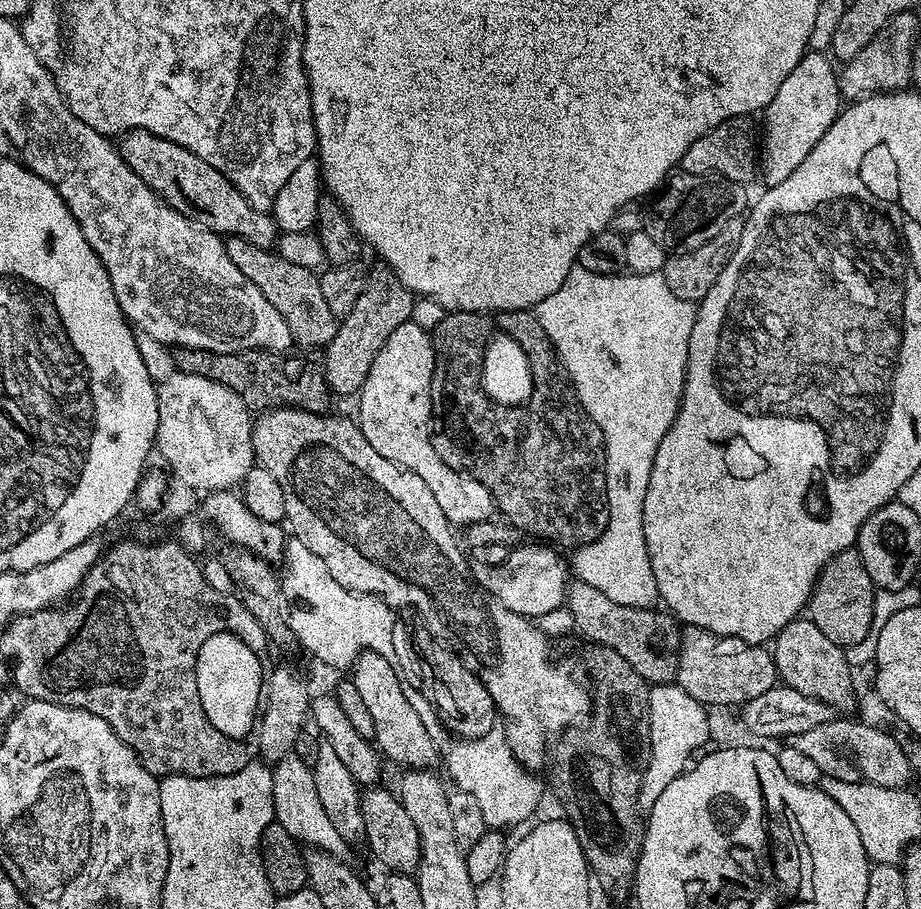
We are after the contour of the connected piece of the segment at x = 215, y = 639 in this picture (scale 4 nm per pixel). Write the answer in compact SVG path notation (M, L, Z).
M219 632L202 642L196 663L196 693L202 702L206 718L222 734L235 740L243 740L258 724L258 713L262 708L262 697L266 692L266 674L258 662L258 654L229 632Z

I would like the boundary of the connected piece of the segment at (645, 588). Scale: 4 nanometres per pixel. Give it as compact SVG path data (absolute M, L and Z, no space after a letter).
M608 536L575 549L575 579L594 586L594 590L602 590L610 602L618 602L621 606L655 609L660 600L660 591L658 582L654 582L654 566L650 566L650 550L646 550L646 542L640 542L640 536L638 548L626 548L622 540L626 538Z

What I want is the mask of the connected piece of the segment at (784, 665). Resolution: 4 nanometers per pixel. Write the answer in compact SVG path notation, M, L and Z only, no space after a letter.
M797 618L790 621L771 641L770 651L776 664L777 677L787 687L798 690L798 694L826 702L826 706L837 713L855 713L852 712L856 708L856 684L852 681L854 667L847 661L845 649L830 642L811 619Z

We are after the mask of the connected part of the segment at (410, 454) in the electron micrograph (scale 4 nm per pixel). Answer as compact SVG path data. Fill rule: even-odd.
M407 320L378 350L364 387L358 393L360 416L358 423L366 442L399 468L410 470L423 478L442 458L432 445L432 375L436 365L436 351L432 334Z

